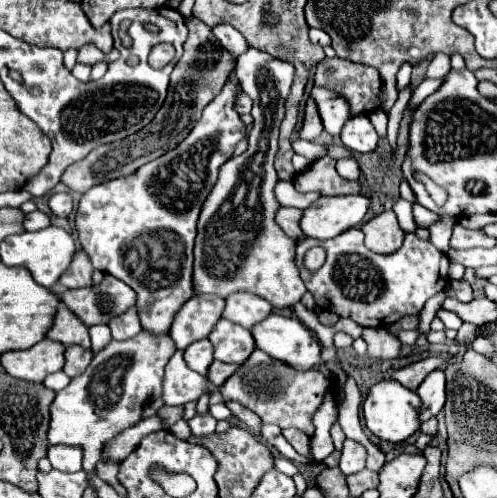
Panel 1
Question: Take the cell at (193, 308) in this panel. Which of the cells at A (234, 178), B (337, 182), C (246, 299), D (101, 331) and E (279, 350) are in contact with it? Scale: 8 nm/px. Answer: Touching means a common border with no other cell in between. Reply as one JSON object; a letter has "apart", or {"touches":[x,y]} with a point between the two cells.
{"A":{"touches":[211,293]},"B":"apart","C":{"touches":[223,308]},"D":"apart","E":"apart"}

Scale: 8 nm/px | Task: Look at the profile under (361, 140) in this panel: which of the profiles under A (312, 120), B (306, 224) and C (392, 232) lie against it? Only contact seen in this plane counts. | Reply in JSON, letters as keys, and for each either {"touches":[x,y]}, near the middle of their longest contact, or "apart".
{"A":"apart","B":"apart","C":"apart"}

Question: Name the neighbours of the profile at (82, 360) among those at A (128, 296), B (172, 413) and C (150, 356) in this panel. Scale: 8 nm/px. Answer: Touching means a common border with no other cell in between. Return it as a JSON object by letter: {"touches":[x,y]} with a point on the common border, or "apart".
{"A":"apart","B":"apart","C":{"touches":[85,368]}}

